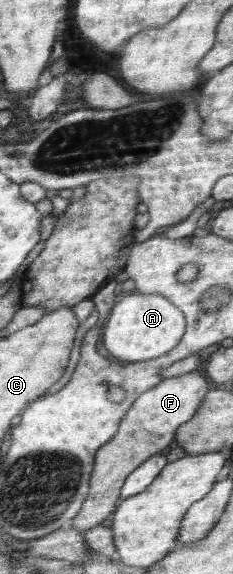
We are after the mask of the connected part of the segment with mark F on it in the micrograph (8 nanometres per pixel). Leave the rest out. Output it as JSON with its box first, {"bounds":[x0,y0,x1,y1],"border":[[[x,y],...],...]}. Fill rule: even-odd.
{"bounds":[71,371,214,531],"border":[[[199,371],[162,380],[156,387],[141,394],[123,416],[117,433],[102,445],[94,459],[91,487],[71,527],[85,531],[98,526],[120,502],[120,493],[128,475],[146,459],[163,451],[175,437],[176,430],[193,418],[205,394],[214,386]]]}

